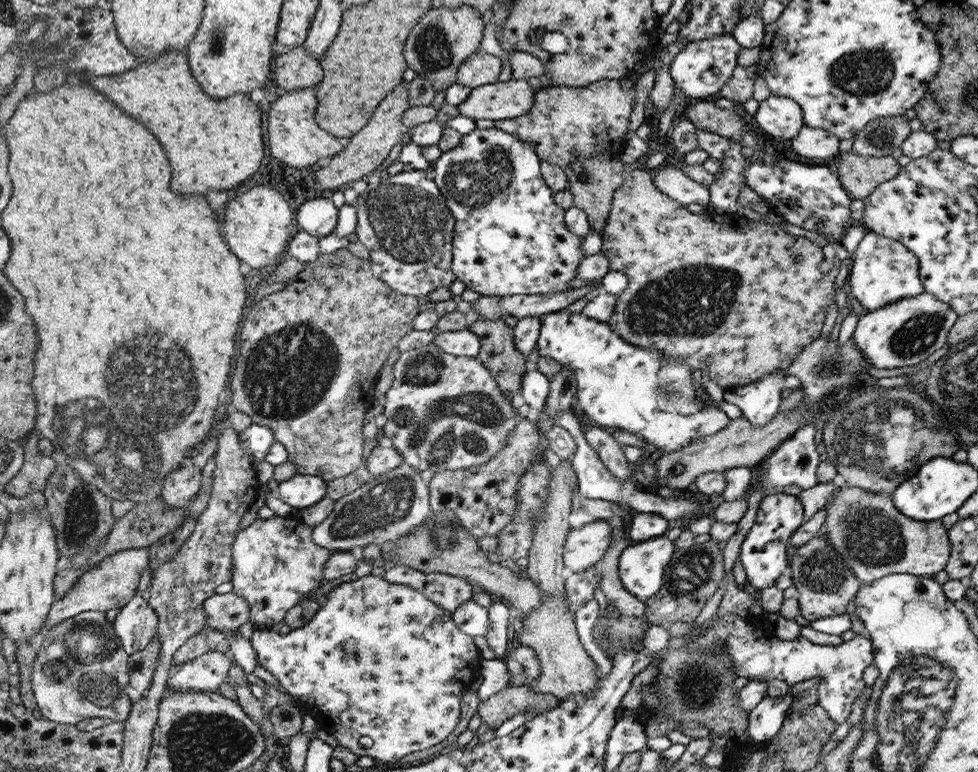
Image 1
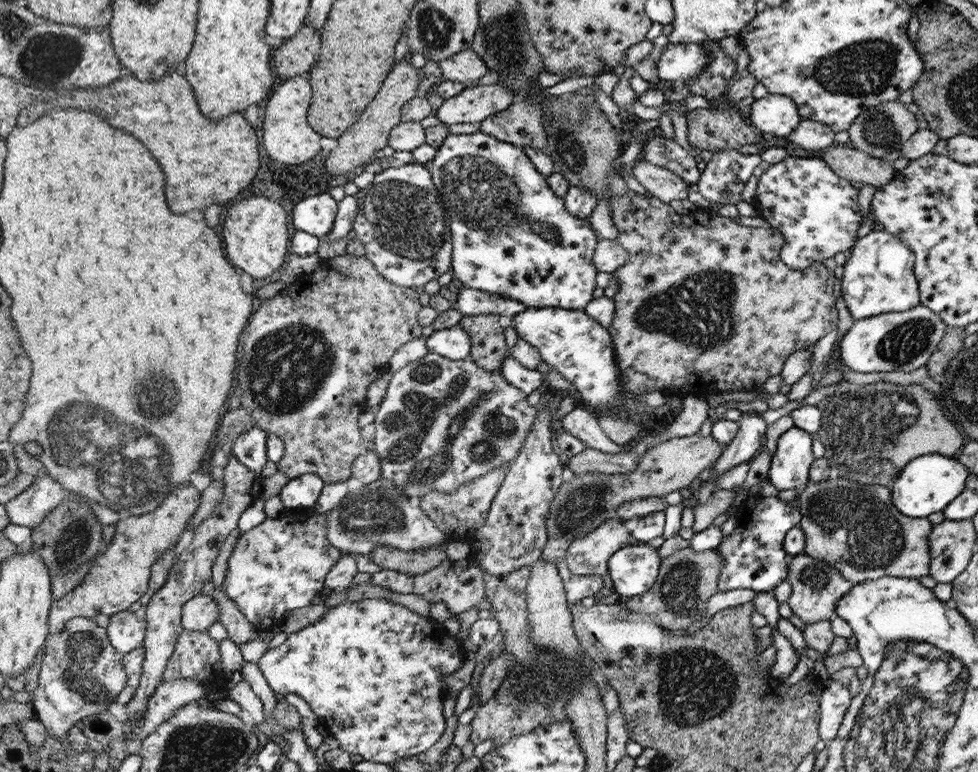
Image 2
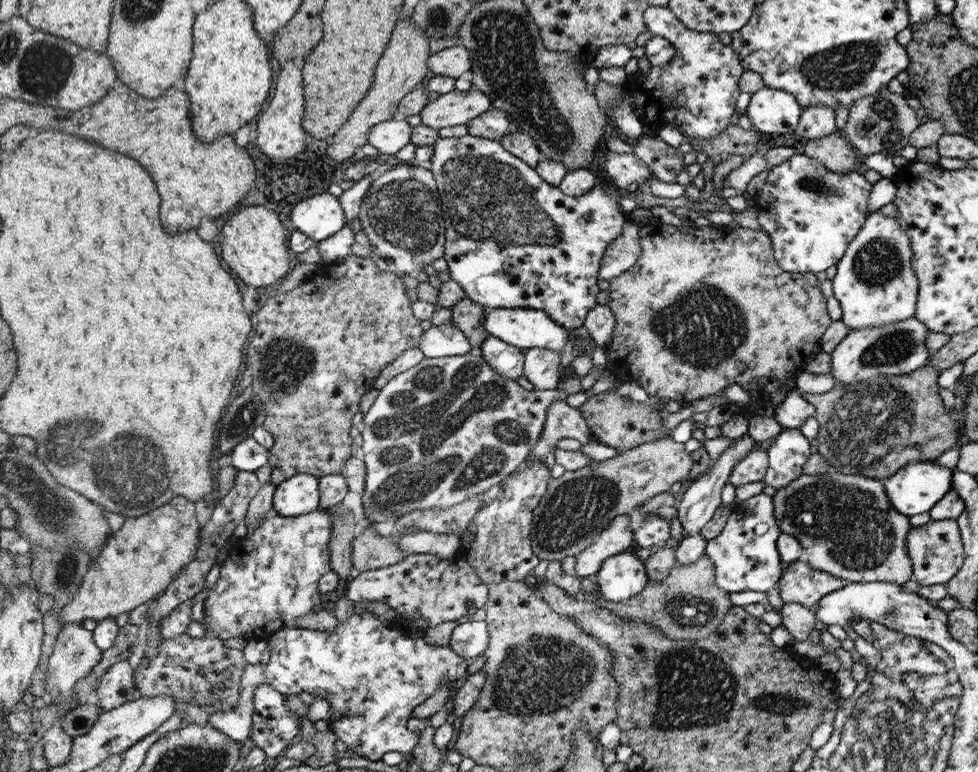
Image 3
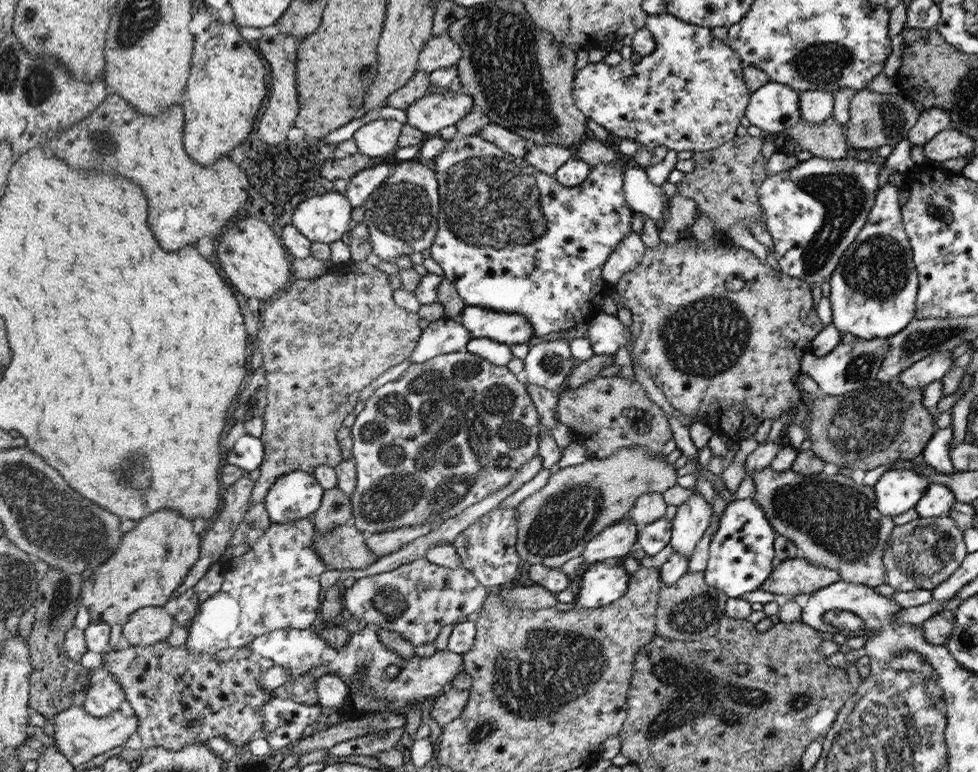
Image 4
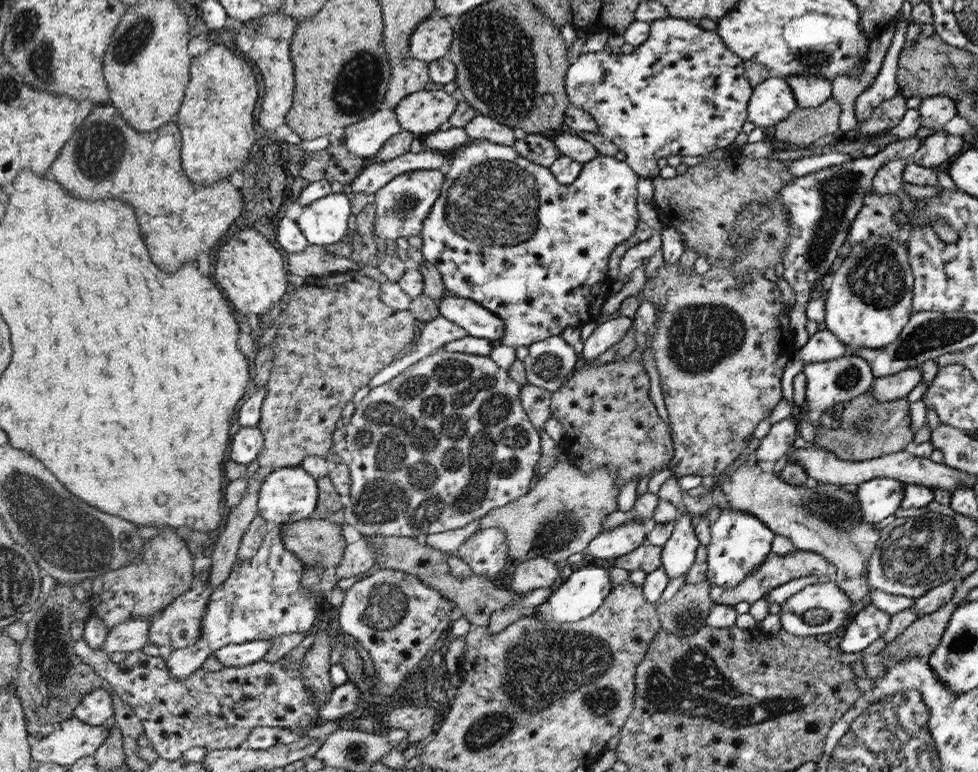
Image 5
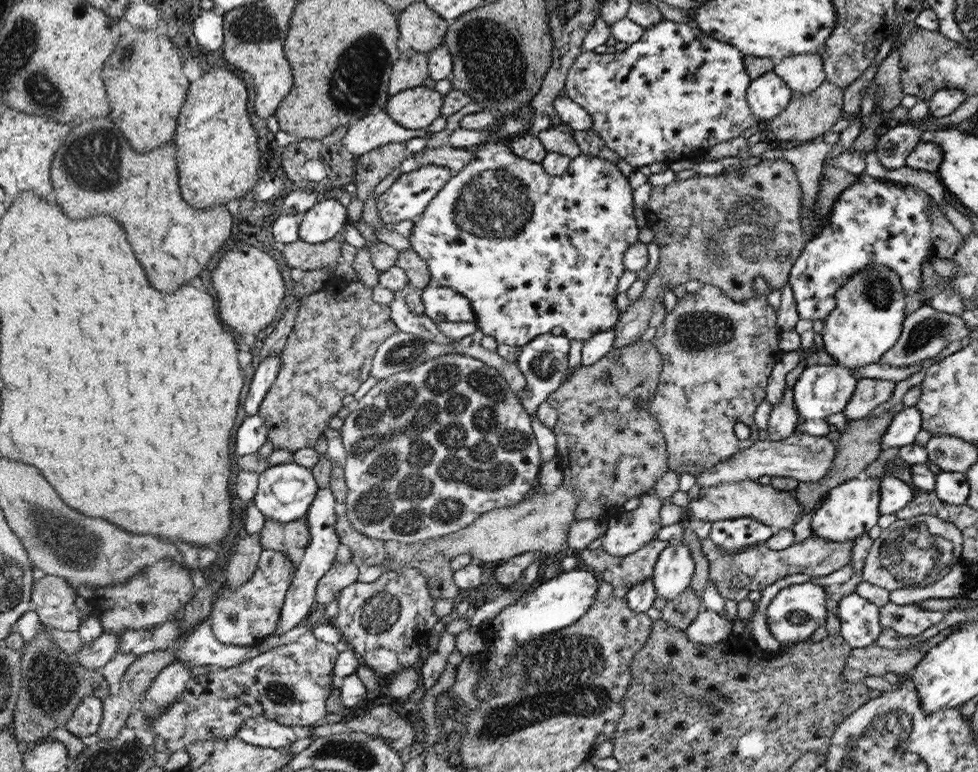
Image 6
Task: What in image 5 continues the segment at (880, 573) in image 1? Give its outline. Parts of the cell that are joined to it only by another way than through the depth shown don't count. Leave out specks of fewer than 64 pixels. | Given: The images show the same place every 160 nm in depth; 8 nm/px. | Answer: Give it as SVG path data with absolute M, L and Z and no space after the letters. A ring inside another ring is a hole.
M744 463L731 473L728 481L718 483L712 487L713 491L708 495L692 498L688 494L682 497L682 504L686 510L694 516L703 515L710 511L713 502L719 505L722 511L744 510L758 518L770 531L777 535L786 536L795 550L816 552L837 567L836 579L838 585L848 592L849 599L853 604L860 602L871 589L868 581L868 572L871 556L879 545L882 530L876 530L874 523L862 521L862 505L858 503L858 494L842 490L842 486L818 482L812 488L804 485L790 485L788 481L780 478L779 474L764 472L757 463Z

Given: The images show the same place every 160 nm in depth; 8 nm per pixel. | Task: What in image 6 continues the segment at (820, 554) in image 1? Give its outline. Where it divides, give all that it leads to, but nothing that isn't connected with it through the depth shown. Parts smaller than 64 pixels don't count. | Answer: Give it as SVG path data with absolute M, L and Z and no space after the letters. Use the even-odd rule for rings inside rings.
M813 536L782 551L769 549L765 544L756 544L752 548L746 548L744 552L726 556L710 538L706 538L702 540L702 555L710 564L709 578L714 586L717 586L722 598L739 603L746 599L746 595L752 590L763 591L776 580L790 576L790 574L808 574L811 577L820 577L840 571L852 560L852 545L854 545L852 541L831 542Z

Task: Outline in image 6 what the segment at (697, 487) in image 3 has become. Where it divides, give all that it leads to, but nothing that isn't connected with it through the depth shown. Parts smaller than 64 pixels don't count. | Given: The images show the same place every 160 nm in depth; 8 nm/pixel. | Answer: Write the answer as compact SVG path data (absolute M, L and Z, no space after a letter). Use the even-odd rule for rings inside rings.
M680 541L670 542L670 547L661 552L651 576L658 598L673 602L692 586L696 574L696 561L689 546Z

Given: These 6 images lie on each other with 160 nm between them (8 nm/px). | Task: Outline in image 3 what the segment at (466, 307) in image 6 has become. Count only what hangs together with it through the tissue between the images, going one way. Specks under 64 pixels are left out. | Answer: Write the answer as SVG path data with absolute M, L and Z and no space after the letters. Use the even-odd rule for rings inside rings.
M521 308L486 310L484 325L490 335L517 346L519 349L549 348L560 354L564 350L570 331L563 326L558 326L543 310Z

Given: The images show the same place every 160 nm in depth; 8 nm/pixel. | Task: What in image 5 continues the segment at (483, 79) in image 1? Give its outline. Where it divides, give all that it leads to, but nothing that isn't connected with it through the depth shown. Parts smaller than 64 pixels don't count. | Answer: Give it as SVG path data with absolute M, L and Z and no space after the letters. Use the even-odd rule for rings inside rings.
M438 13L425 19L409 40L409 54L429 65L448 55L453 42L453 20Z

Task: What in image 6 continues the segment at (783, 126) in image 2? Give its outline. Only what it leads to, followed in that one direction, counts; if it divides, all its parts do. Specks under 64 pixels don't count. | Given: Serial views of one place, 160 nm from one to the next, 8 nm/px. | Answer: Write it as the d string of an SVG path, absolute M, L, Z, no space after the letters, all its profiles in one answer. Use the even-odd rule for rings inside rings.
M773 71L752 79L748 88L748 103L760 119L772 120L788 107L793 91Z

